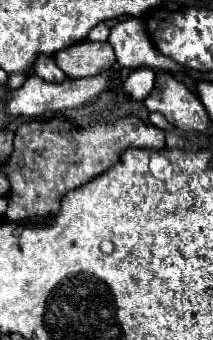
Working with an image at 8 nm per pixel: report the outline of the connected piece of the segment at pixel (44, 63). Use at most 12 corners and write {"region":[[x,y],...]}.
{"region":[[38,57],[34,73],[50,83],[64,83],[66,73],[52,57]]}

